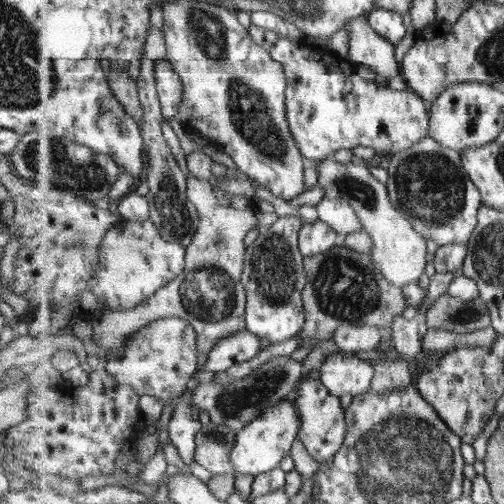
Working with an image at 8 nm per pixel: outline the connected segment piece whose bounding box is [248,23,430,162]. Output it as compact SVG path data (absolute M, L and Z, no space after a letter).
M250 23L250 34L283 64L288 80L286 111L299 150L316 162L341 149L369 146L395 154L423 142L430 134L429 104L411 88L392 90L355 73L351 60L328 46L297 44L275 32Z

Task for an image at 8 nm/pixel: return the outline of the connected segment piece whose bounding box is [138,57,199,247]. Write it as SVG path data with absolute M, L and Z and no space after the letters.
M146 57L142 58L142 62L139 63L139 74L138 91L144 108L144 115L139 126L146 146L144 154L147 159L144 175L149 186L147 198L152 214L151 220L157 226L159 233L162 233L164 240L180 243L186 247L189 246L191 238L197 232L199 213L197 207L189 200L187 177L179 168L179 164L171 152L171 146L168 146L163 138L161 120L165 121L165 118L156 84L156 62Z

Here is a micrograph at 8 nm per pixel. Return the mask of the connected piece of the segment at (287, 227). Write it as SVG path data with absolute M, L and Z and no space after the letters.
M299 216L278 217L270 228L261 230L253 245L246 247L245 270L241 274L242 284L247 288L246 325L269 343L289 340L307 324L307 308L303 303L307 269L299 247L303 224Z

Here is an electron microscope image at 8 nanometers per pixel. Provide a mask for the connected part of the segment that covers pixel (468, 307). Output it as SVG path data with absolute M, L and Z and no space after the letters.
M443 293L428 309L425 316L428 327L455 333L475 332L492 326L491 310L481 296L477 300L462 301Z

